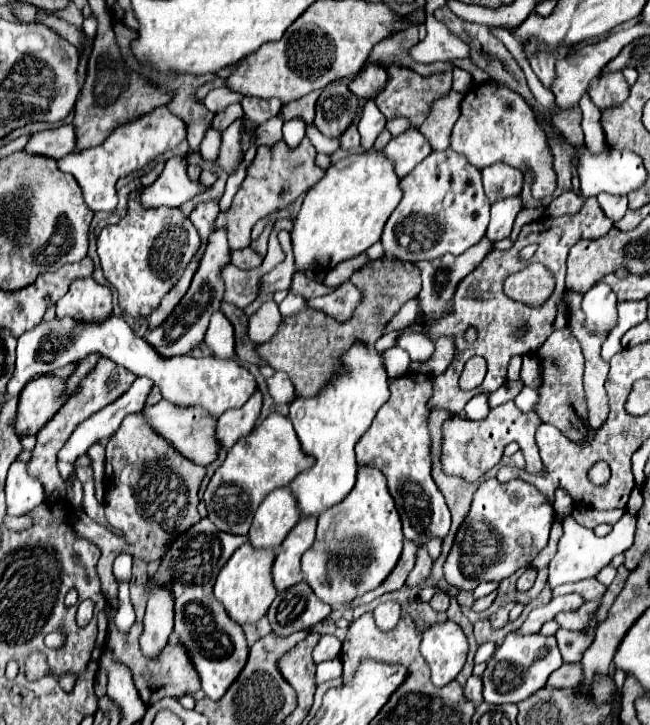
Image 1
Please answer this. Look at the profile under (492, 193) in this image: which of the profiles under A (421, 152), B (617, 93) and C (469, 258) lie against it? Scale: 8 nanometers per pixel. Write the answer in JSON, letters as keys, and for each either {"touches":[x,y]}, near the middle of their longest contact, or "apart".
{"A":"apart","B":"apart","C":"apart"}

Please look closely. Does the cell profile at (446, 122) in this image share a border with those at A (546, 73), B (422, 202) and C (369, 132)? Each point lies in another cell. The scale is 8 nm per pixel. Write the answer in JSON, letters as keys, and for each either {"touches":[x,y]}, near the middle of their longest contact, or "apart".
{"A":"apart","B":{"touches":[441,150]},"C":"apart"}

